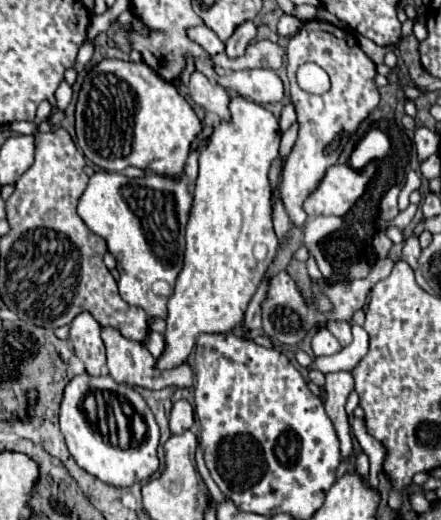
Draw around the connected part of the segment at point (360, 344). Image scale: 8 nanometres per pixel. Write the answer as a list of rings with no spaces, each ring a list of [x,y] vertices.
[[[352,325],[352,335],[354,335],[352,343],[344,347],[340,353],[328,357],[314,357],[308,371],[318,369],[324,375],[334,371],[352,371],[368,353],[368,333],[360,325]]]

